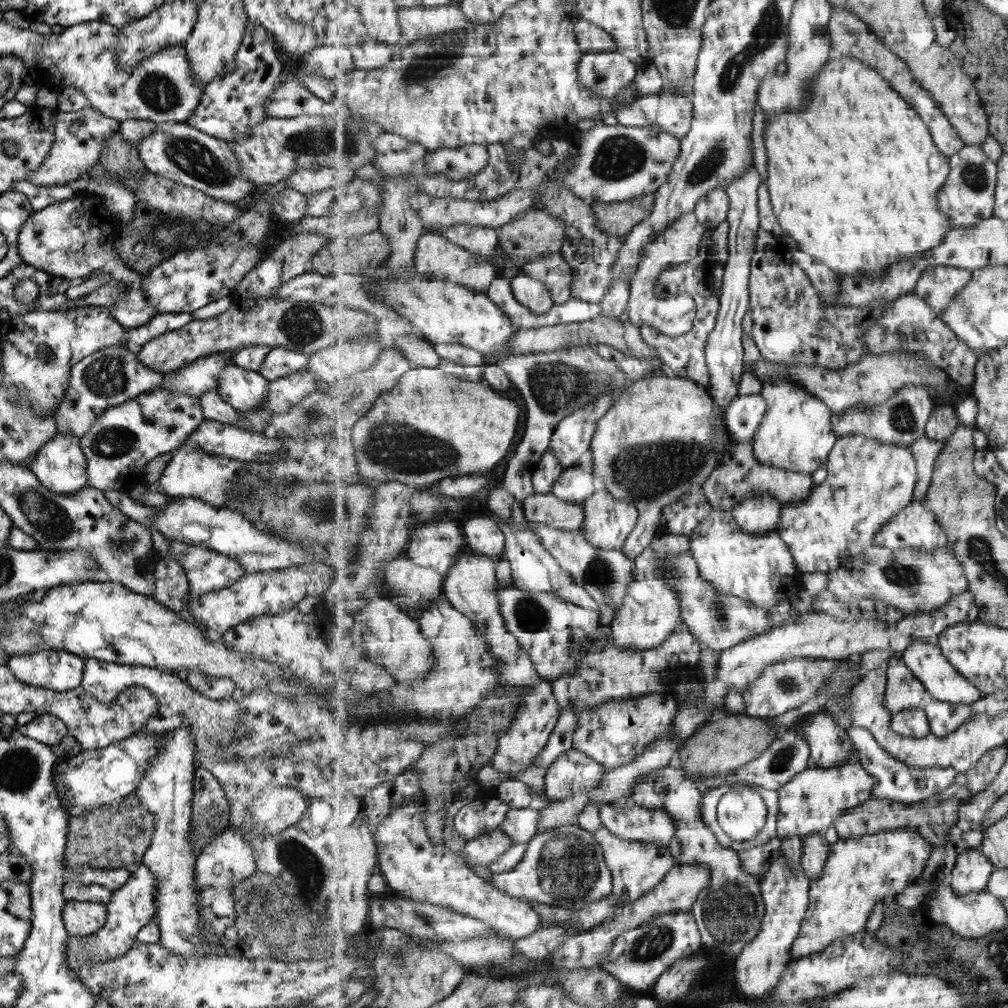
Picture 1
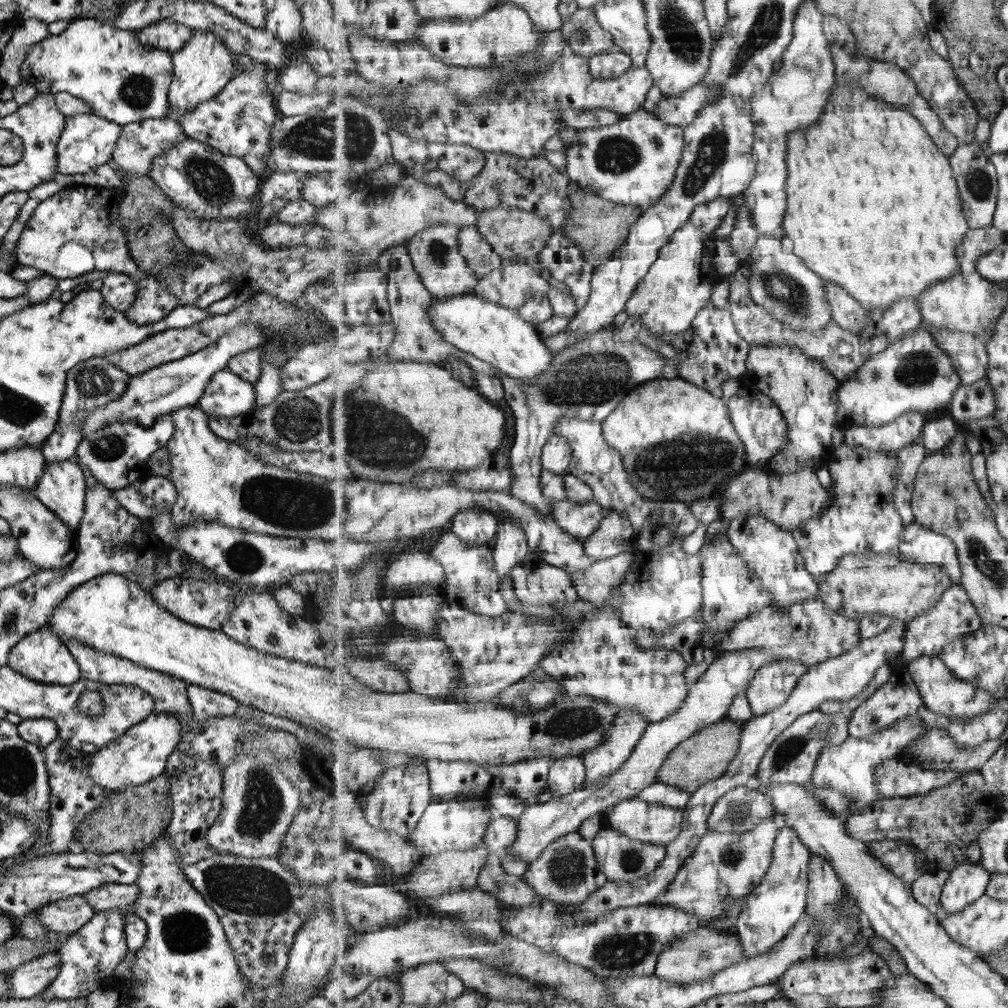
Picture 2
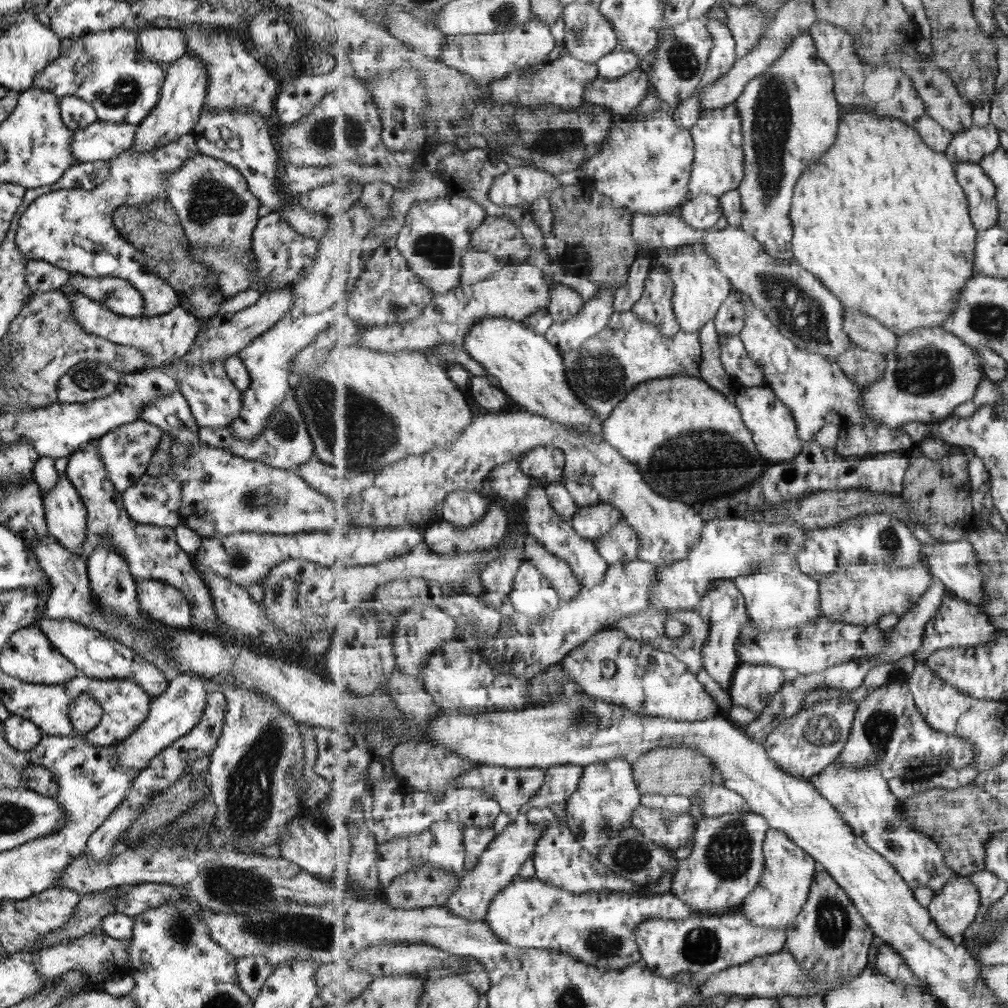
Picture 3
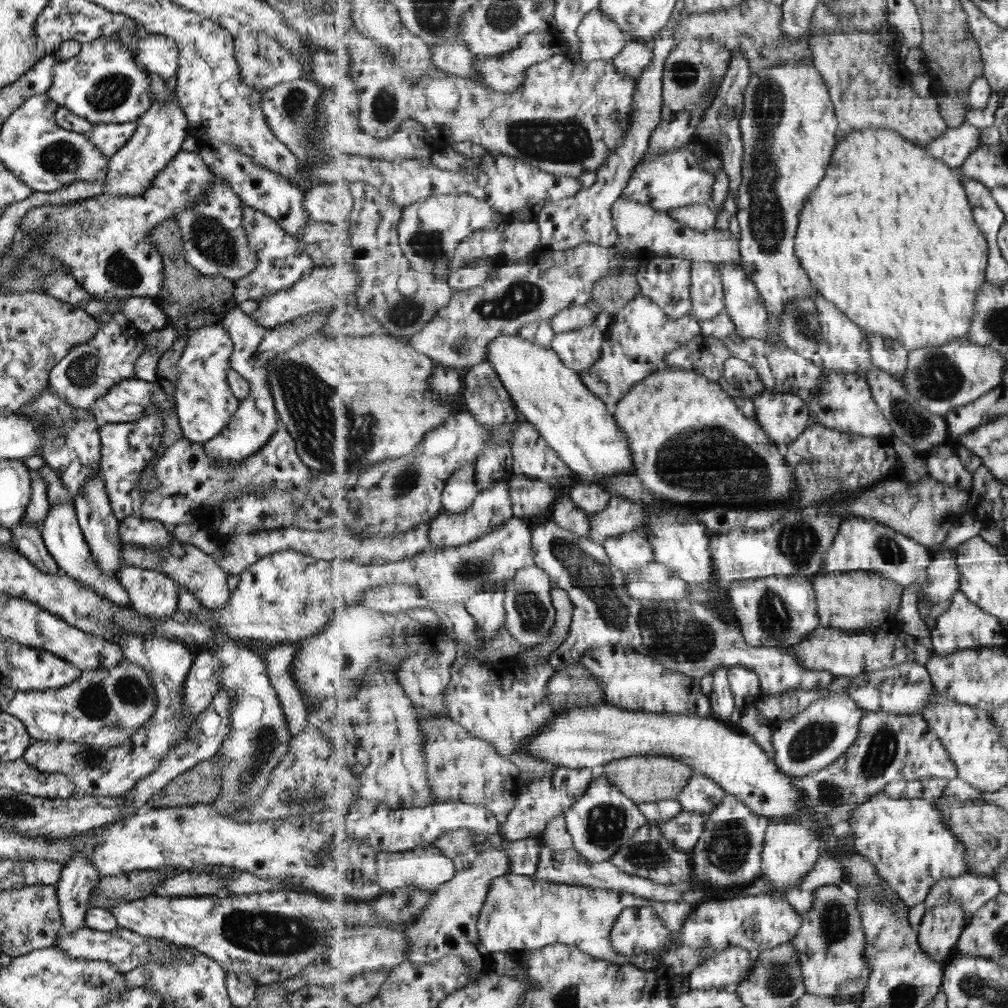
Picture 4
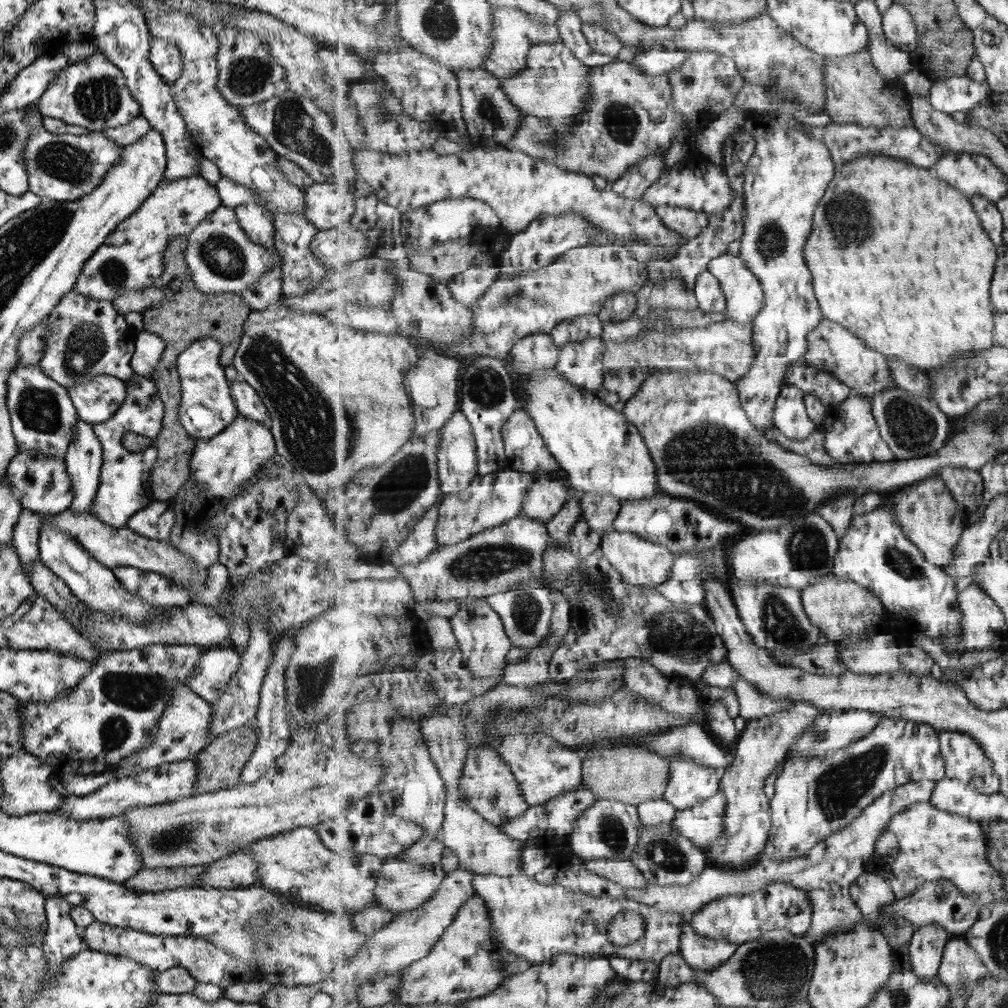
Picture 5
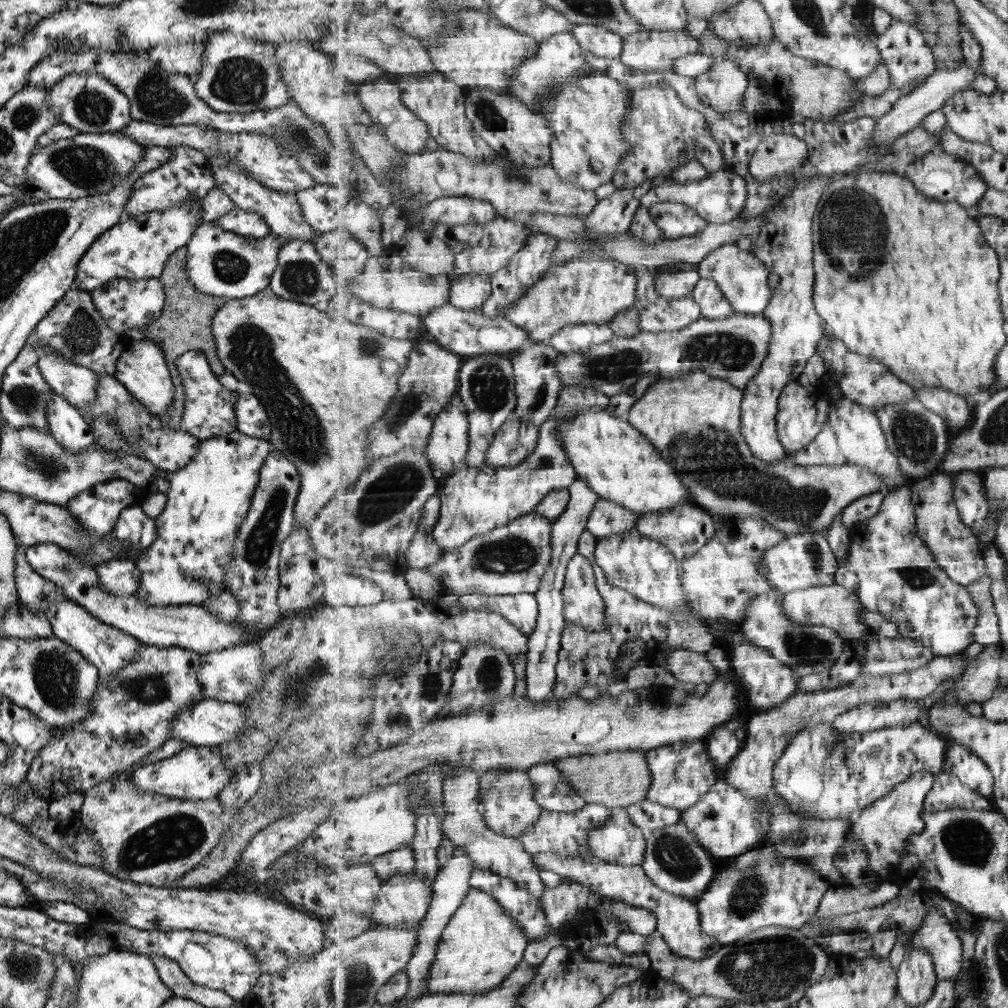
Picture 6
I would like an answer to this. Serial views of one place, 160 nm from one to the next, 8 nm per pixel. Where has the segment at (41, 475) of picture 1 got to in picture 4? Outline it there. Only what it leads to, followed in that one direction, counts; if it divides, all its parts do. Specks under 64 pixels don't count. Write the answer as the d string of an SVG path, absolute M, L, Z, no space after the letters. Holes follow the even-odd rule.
M72 501L55 504L48 508L47 514L40 526L40 539L43 541L47 552L58 566L60 573L76 580L80 585L90 588L100 597L109 600L119 607L129 605L127 591L120 585L120 582L113 576L104 573L95 562L93 555L77 524L76 514Z

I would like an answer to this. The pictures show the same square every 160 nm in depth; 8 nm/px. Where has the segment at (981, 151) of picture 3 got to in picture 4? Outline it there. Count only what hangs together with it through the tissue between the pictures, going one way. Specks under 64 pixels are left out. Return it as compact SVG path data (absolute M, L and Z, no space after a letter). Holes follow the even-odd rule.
M965 122L959 127L951 127L937 139L930 140L931 144L924 146L937 160L942 160L959 172L973 152L981 147L982 132L973 124Z

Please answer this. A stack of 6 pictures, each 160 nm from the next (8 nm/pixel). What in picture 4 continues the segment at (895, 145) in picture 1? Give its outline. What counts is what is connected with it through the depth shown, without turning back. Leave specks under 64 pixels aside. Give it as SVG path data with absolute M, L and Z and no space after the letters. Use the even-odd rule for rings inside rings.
M865 128L854 130L838 142L833 158L822 183L811 193L804 204L800 225L795 241L795 252L802 261L810 279L820 294L833 301L841 312L851 317L864 332L879 334L895 339L909 351L921 350L925 346L943 346L955 340L968 340L972 329L972 320L977 314L977 299L979 291L986 283L990 248L988 240L979 228L974 217L965 185L959 173L927 153L925 148L909 140L900 132L887 128Z

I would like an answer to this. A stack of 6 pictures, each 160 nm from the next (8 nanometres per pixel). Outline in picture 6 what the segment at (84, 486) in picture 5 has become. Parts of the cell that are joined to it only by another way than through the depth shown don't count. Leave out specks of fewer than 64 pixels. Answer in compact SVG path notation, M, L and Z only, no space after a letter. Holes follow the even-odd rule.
M51 393L50 401L45 414L50 435L70 454L84 451L95 439L89 424L60 394Z

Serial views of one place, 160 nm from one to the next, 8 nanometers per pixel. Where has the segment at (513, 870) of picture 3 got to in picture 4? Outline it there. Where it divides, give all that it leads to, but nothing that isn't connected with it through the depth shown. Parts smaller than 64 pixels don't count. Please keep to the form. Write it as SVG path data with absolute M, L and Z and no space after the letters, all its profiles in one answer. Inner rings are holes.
M493 845L485 853L472 858L469 868L455 876L435 891L431 904L427 904L420 917L407 929L408 955L412 965L435 964L447 956L458 956L467 964L471 982L493 972L493 956L481 941L478 931L479 917L487 902L493 880L511 874L511 857L500 846Z

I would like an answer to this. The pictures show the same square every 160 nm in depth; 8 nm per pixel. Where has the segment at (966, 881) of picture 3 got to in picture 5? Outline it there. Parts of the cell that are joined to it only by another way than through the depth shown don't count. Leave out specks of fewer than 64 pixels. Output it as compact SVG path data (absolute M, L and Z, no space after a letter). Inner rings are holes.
M942 924L917 928L909 944L911 967L922 978L938 977L947 941L953 936Z

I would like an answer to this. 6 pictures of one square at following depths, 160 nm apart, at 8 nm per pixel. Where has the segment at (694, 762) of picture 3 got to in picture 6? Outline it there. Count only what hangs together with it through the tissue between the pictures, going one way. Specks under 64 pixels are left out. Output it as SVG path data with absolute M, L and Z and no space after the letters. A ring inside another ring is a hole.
M643 750L572 756L558 759L556 764L562 775L570 780L570 784L574 785L574 789L588 803L605 804L612 808L626 809L628 806L644 801L654 779Z

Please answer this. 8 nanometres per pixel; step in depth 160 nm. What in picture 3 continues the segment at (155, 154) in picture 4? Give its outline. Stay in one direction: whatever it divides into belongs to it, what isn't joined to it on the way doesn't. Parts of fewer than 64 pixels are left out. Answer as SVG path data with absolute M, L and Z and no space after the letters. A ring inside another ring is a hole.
M186 52L164 68L164 79L159 100L151 112L138 125L133 135L133 151L147 153L159 145L165 145L175 138L190 132L200 115L200 108L206 93L206 74L200 60Z

